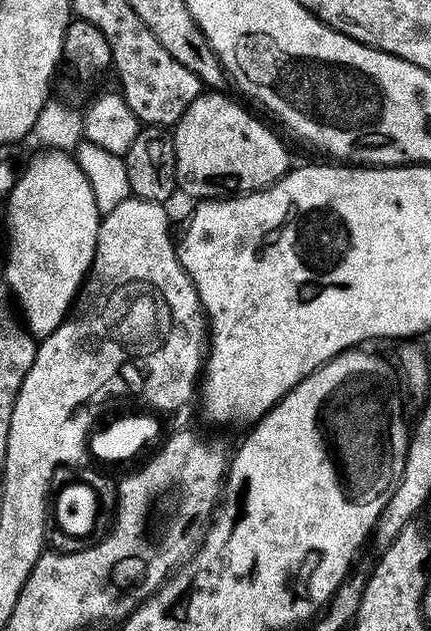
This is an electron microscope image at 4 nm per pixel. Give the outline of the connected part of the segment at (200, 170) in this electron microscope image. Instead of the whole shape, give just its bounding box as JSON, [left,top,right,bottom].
[171,90,291,201]

